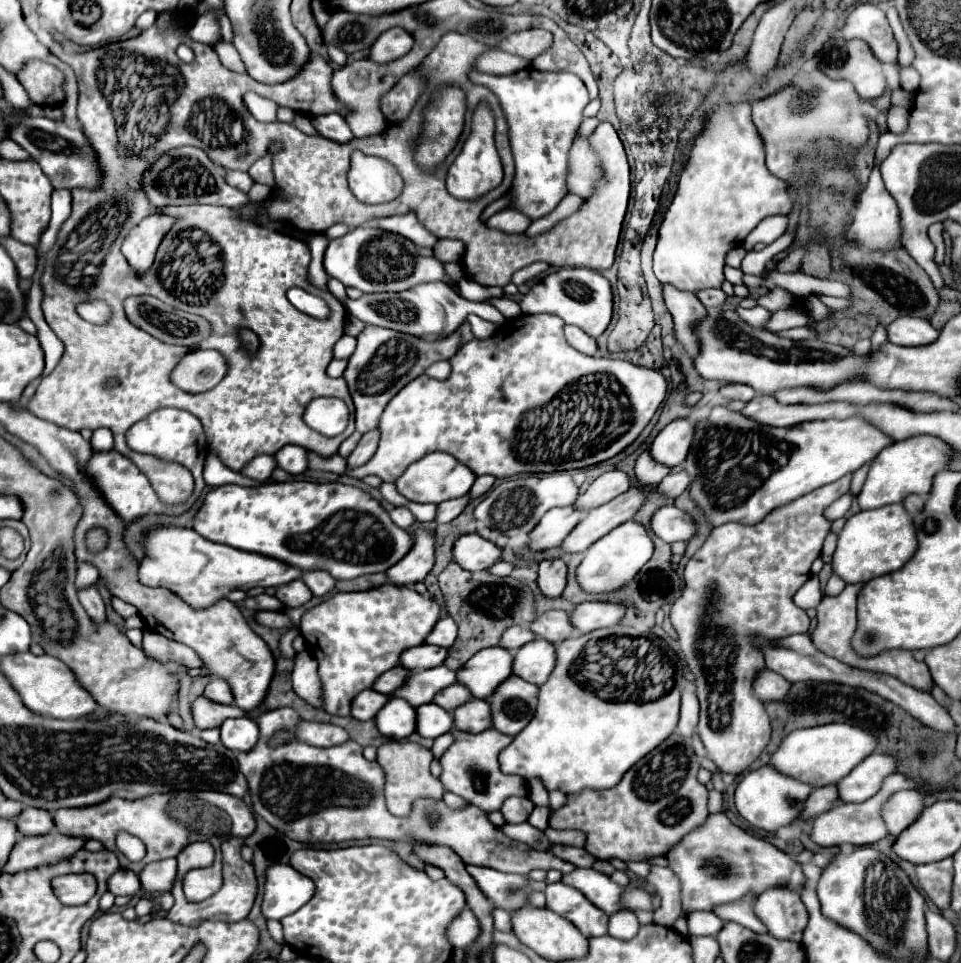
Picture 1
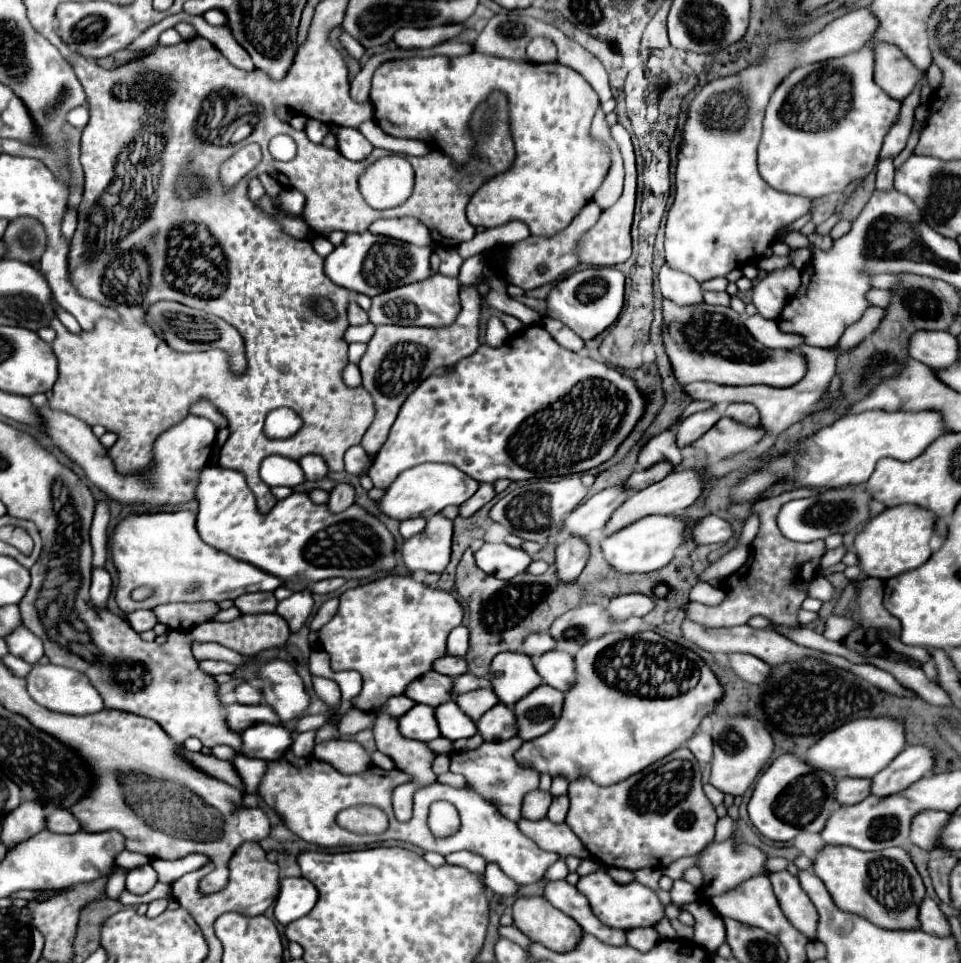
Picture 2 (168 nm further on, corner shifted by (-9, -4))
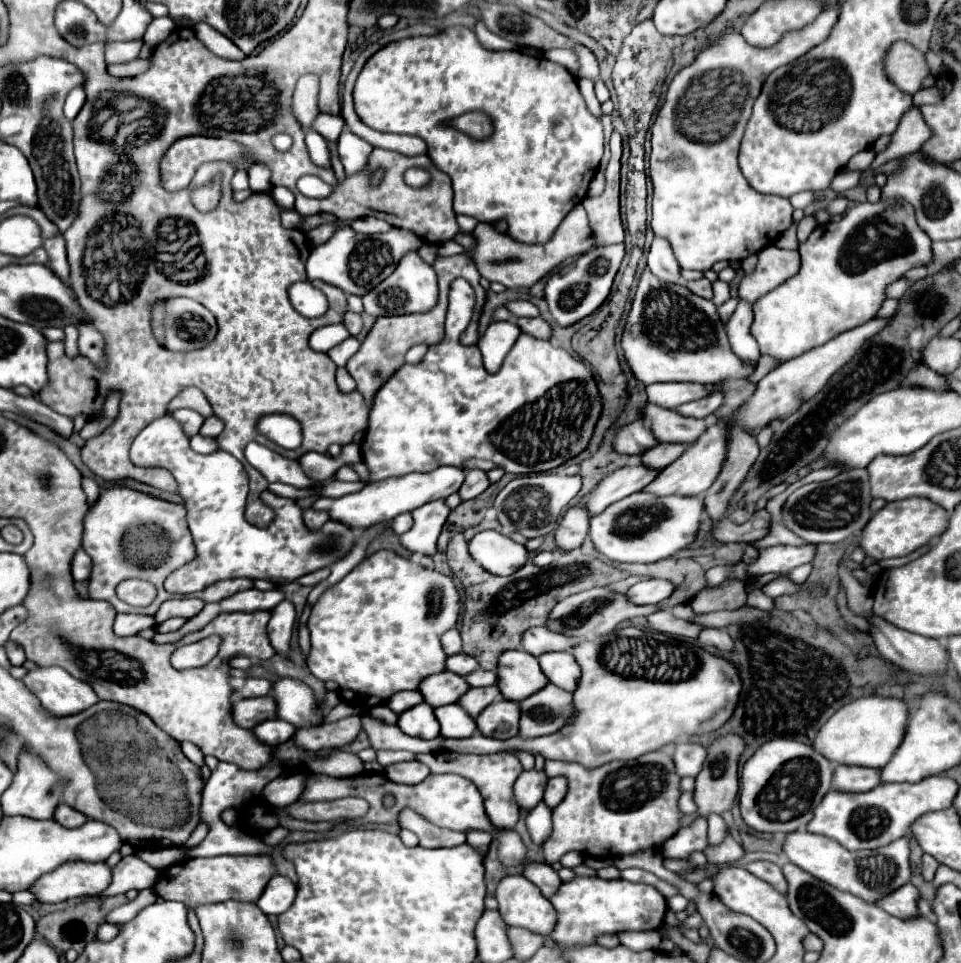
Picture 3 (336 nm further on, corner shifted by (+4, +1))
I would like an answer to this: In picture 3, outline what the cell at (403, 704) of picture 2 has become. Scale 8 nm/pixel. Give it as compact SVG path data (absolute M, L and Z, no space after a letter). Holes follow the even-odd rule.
M396 692L394 696L390 696L390 700L386 702L386 706L392 710L392 712L398 712L402 714L404 710L416 706L422 702L422 694L420 692Z

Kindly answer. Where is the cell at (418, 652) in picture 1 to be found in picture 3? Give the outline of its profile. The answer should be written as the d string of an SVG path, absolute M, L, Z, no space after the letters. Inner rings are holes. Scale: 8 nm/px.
M454 654L454 656L448 656L448 658L446 658L446 670L454 672L454 674L466 676L468 672L472 672L472 670L476 670L476 668L478 668L478 662L476 662L472 656Z

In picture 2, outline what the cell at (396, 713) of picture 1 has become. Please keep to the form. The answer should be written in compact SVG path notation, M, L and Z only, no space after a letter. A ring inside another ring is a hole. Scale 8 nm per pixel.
M415 705L409 713L405 713L399 719L399 729L405 737L419 739L425 743L441 735L437 719L435 719L435 709L427 705Z

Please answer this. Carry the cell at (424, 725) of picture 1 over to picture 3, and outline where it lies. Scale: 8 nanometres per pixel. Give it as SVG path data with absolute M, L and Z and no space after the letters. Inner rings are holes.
M458 704L434 708L434 714L440 722L440 734L444 738L468 738L476 730L474 720Z

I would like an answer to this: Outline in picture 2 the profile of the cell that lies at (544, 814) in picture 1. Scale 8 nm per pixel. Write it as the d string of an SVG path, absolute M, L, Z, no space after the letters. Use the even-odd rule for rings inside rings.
M567 795L553 797L553 803L551 803L551 807L549 807L547 817L549 817L551 821L563 823L565 817L567 817L567 811L569 811L569 797L567 797Z

